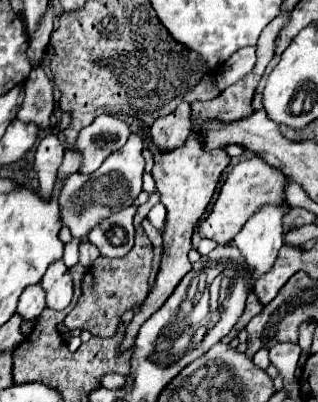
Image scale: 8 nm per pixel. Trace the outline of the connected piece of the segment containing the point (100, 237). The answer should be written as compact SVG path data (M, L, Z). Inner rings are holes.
M130 205L110 217L102 219L90 233L86 235L90 243L94 243L102 255L114 259L124 257L134 247L134 227L132 219L136 215L136 205Z

